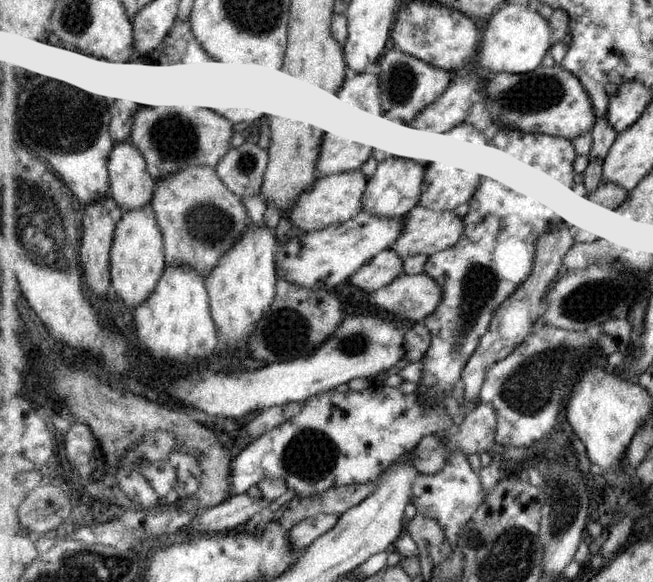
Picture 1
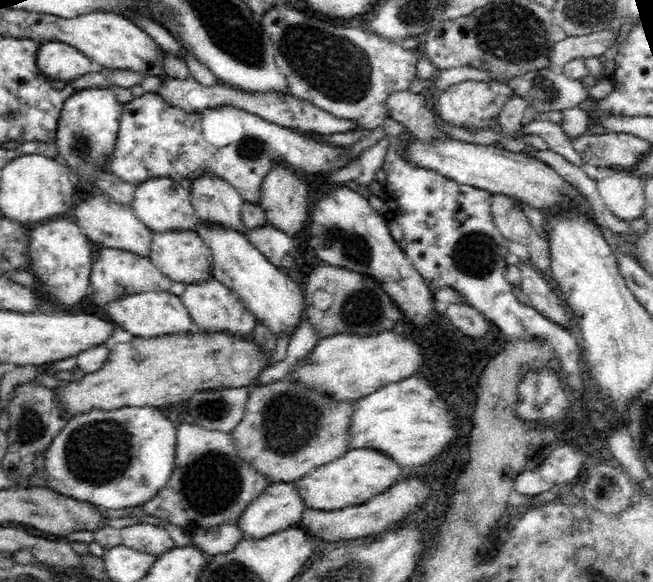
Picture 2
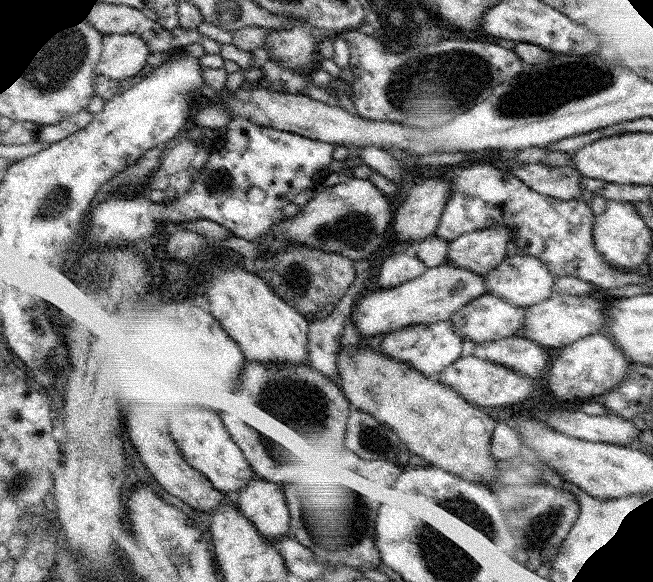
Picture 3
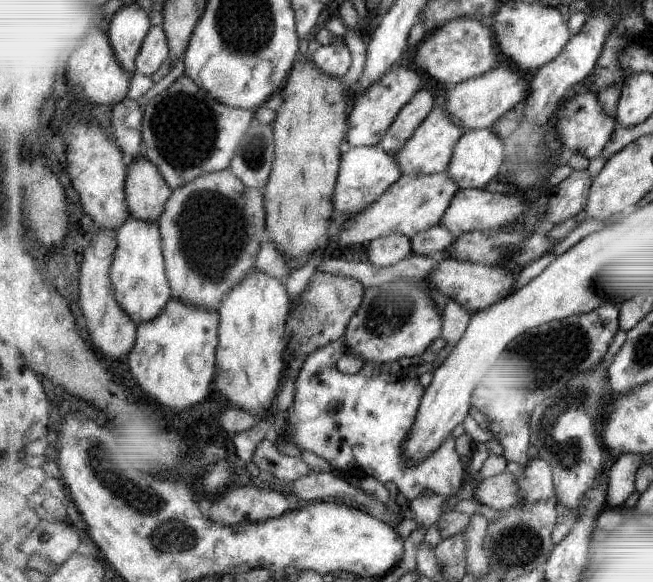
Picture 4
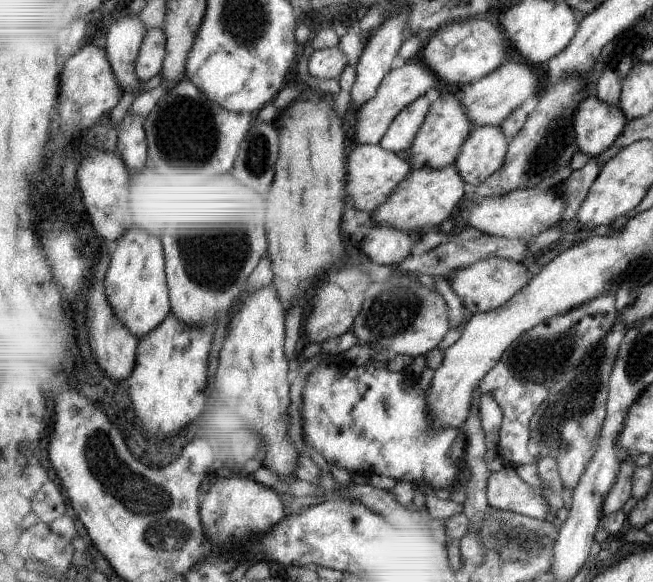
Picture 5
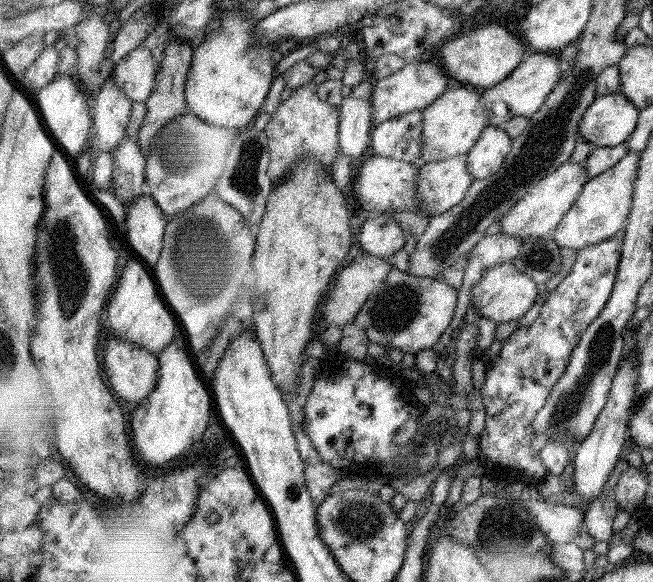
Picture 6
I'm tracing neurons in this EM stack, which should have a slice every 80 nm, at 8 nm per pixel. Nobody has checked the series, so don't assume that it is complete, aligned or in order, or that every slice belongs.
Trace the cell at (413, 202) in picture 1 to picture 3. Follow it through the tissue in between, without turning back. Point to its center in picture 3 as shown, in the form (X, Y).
(489, 315)

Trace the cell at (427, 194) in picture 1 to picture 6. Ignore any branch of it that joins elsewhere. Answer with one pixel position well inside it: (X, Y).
(493, 149)

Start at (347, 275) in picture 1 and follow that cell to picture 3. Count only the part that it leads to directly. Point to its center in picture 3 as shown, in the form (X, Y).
(436, 295)

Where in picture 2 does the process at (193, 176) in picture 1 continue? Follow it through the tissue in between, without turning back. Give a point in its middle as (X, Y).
(288, 429)

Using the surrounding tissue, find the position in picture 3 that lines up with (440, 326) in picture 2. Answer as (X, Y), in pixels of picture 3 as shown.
(215, 260)

